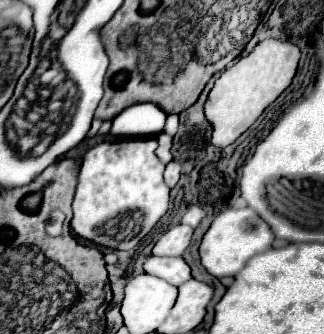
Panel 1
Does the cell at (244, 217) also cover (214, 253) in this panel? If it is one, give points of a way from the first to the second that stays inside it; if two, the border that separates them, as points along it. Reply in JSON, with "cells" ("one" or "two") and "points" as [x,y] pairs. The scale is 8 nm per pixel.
{"cells":"one","points":[[235,234]]}

